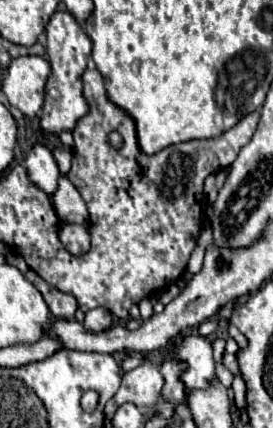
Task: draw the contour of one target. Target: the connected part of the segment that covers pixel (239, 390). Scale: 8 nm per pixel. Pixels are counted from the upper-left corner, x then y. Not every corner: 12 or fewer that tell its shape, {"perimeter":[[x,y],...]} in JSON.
{"perimeter":[[234,375],[232,391],[238,409],[246,407],[246,385],[240,375]]}

